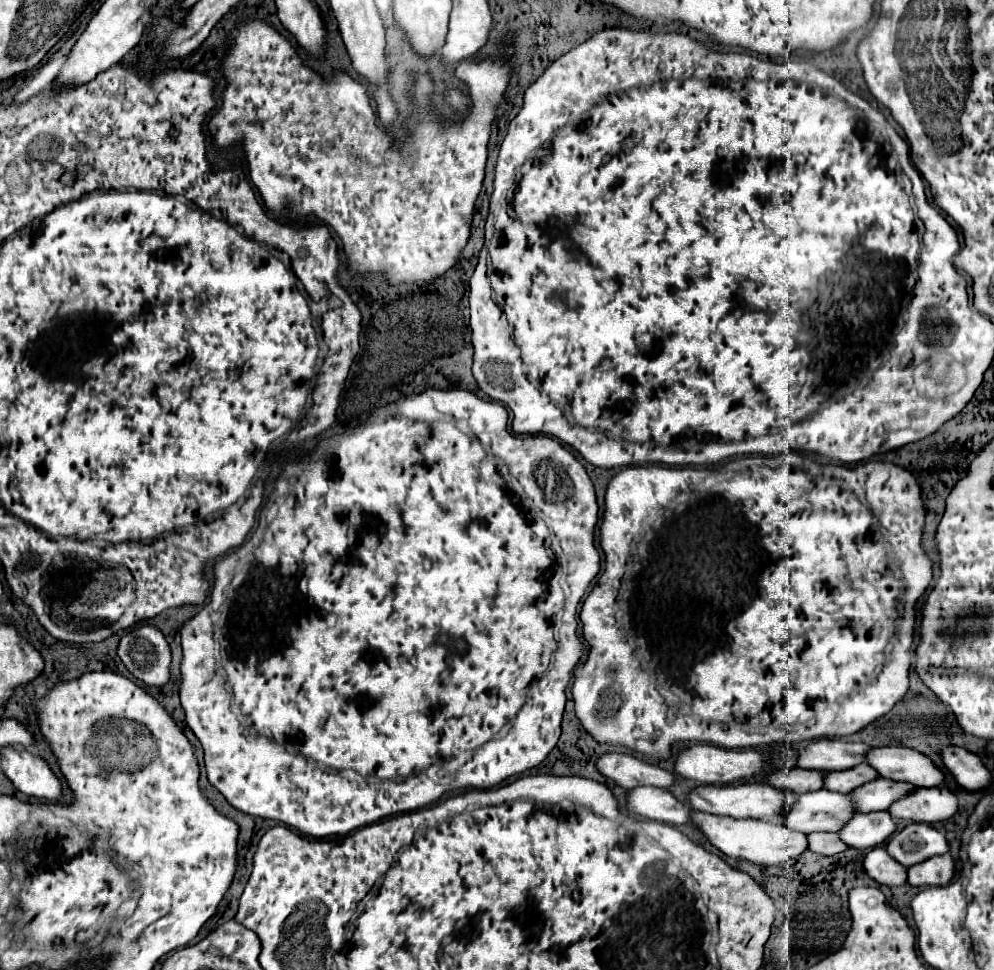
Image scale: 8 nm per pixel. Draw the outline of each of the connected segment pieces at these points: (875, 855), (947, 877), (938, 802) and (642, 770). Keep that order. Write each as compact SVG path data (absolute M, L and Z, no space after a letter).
M877 847L869 851L863 865L867 875L881 885L899 887L907 883L907 869L903 869L903 865L899 865L893 857L889 857L885 847Z
M949 853L931 857L923 865L913 865L909 869L909 885L915 887L939 887L947 885L955 875L955 861Z
M929 787L917 789L915 795L905 797L903 801L895 801L889 813L895 819L915 821L915 823L939 823L949 821L959 809L957 795L947 787Z
M623 753L601 755L597 767L605 777L613 779L617 785L625 789L635 789L641 785L655 785L655 787L669 789L677 781L675 773L669 773L661 767L649 765L633 755L623 755Z

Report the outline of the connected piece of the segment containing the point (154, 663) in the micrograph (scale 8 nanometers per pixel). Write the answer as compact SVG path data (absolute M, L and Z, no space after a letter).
M141 625L125 633L117 655L129 673L147 685L165 685L169 681L171 649L163 633L153 625Z

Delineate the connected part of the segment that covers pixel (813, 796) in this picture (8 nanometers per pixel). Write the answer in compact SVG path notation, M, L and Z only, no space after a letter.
M821 789L815 793L799 795L799 801L791 807L791 811L785 813L783 823L803 833L839 833L853 815L855 807L849 795Z

